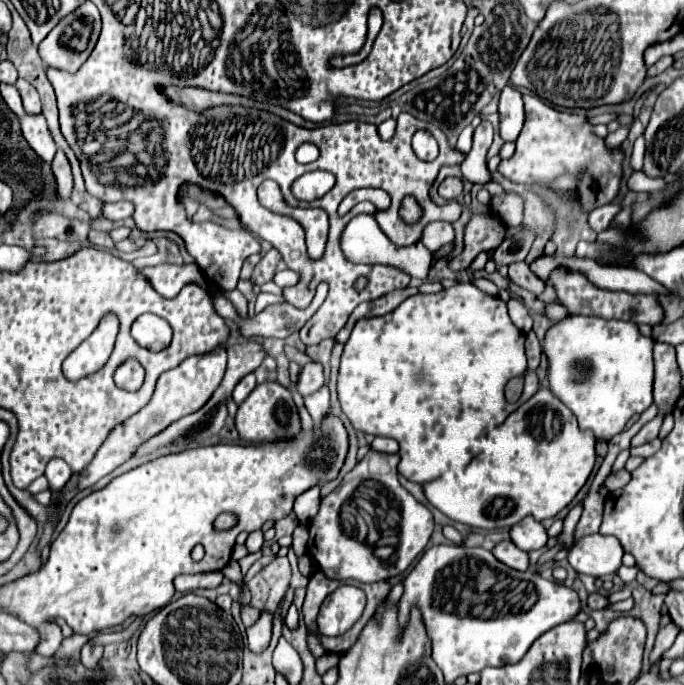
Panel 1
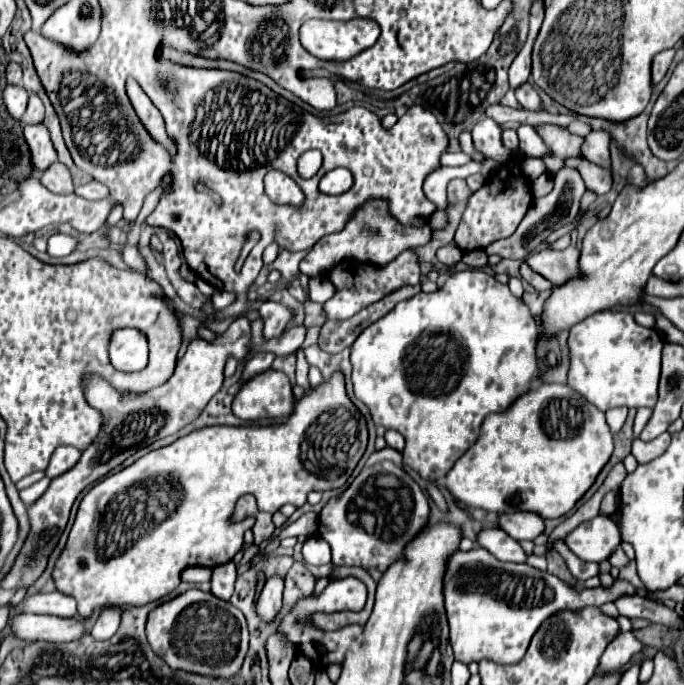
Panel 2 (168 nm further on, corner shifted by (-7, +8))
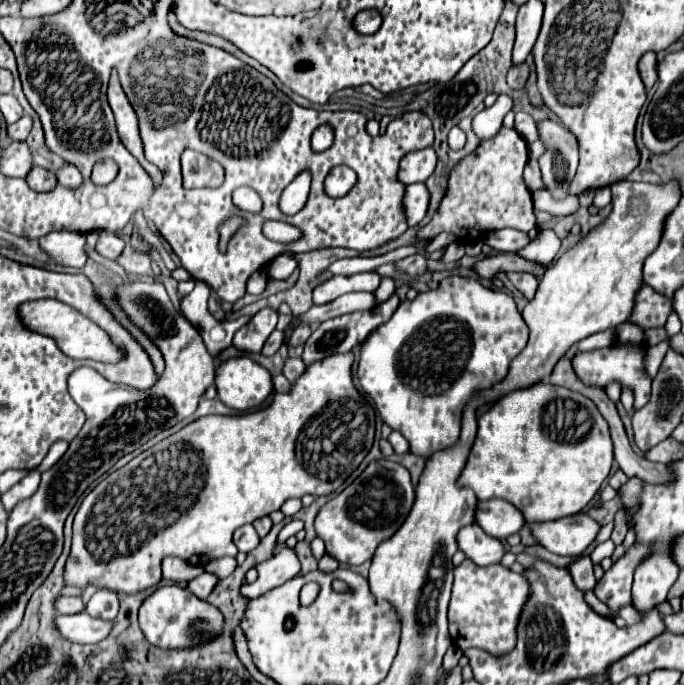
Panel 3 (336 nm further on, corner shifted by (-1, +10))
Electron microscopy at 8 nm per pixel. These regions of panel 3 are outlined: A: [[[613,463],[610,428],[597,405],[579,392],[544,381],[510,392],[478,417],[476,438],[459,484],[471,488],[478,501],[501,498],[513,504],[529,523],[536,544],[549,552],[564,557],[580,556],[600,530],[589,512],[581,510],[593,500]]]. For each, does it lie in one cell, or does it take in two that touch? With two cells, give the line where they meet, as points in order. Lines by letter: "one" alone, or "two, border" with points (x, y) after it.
A: two, border (581, 512), (557, 519), (538, 520), (529, 523)

